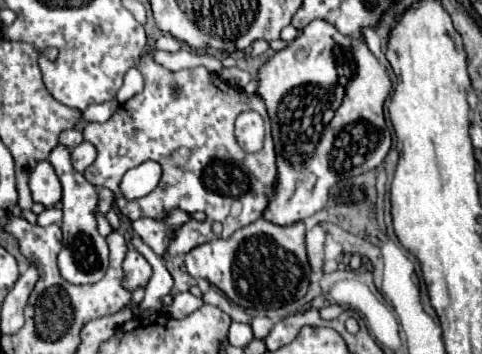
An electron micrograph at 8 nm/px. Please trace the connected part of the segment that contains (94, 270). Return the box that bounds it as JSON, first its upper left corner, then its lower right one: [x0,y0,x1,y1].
[49,146,109,284]

